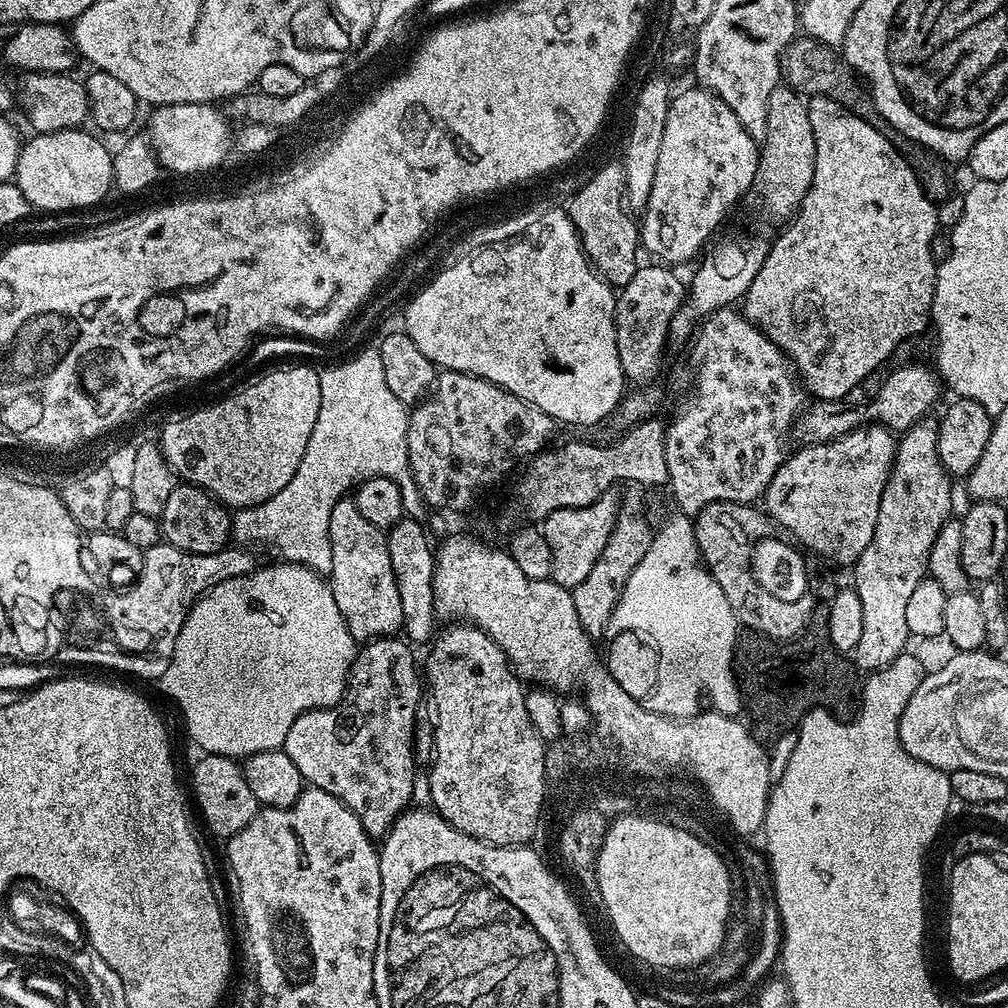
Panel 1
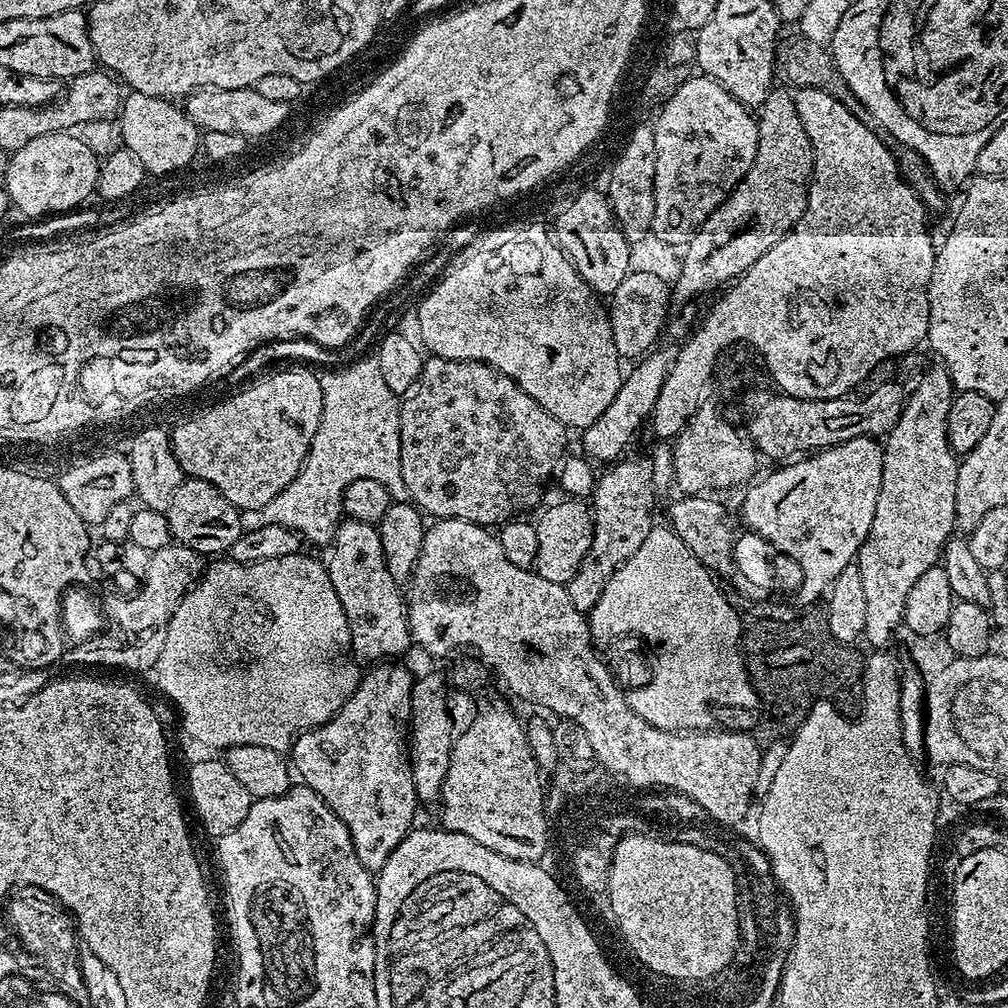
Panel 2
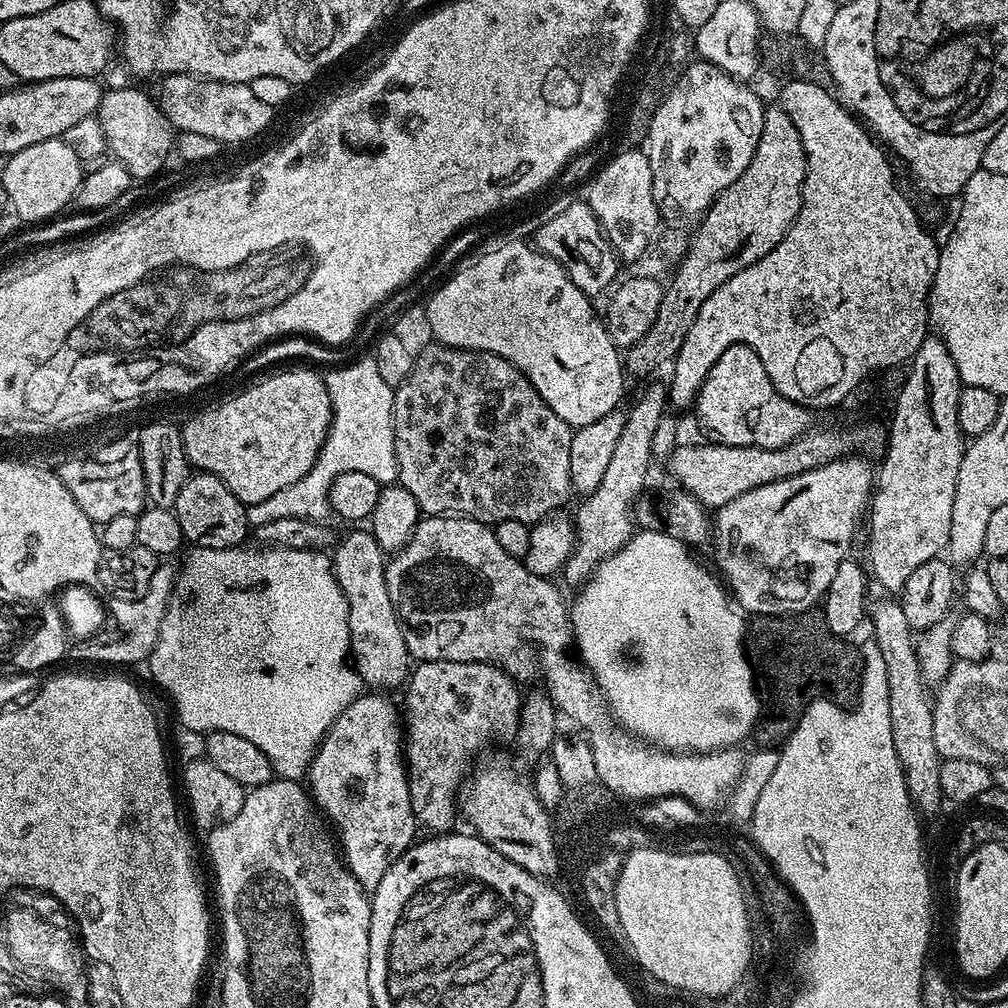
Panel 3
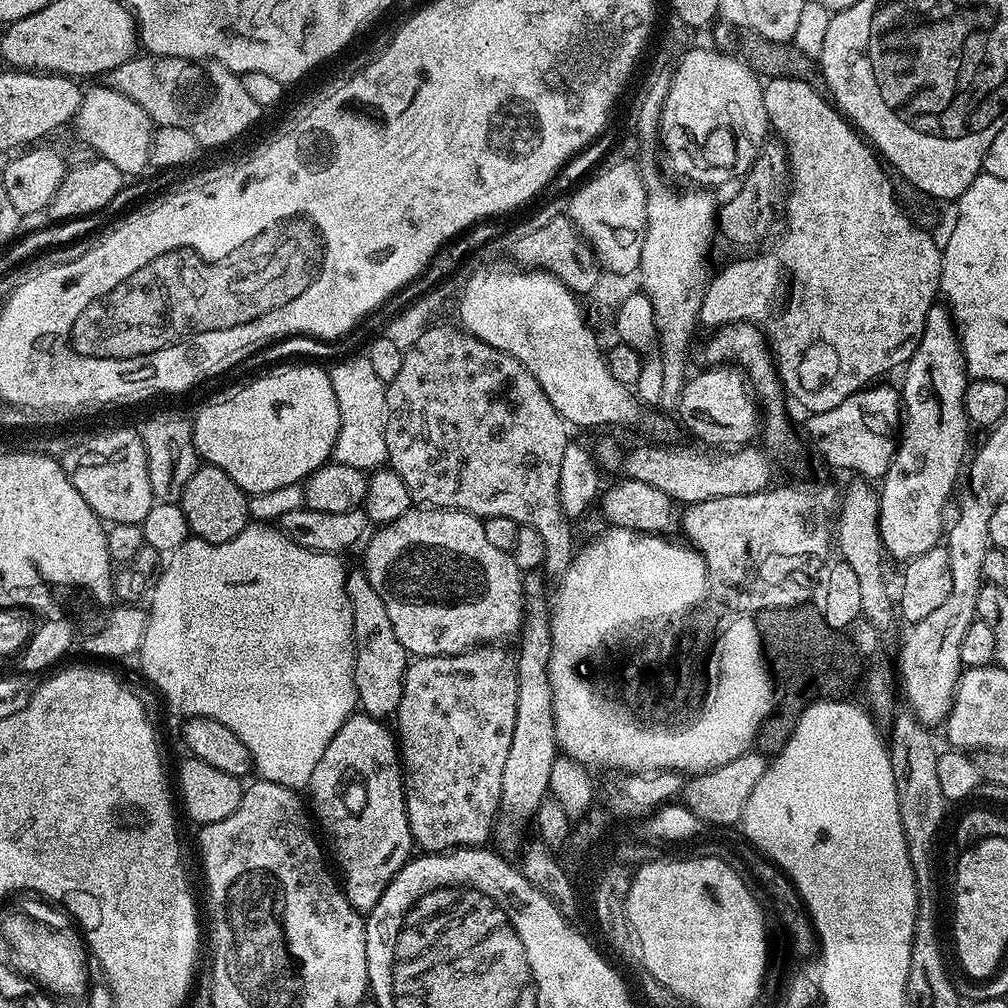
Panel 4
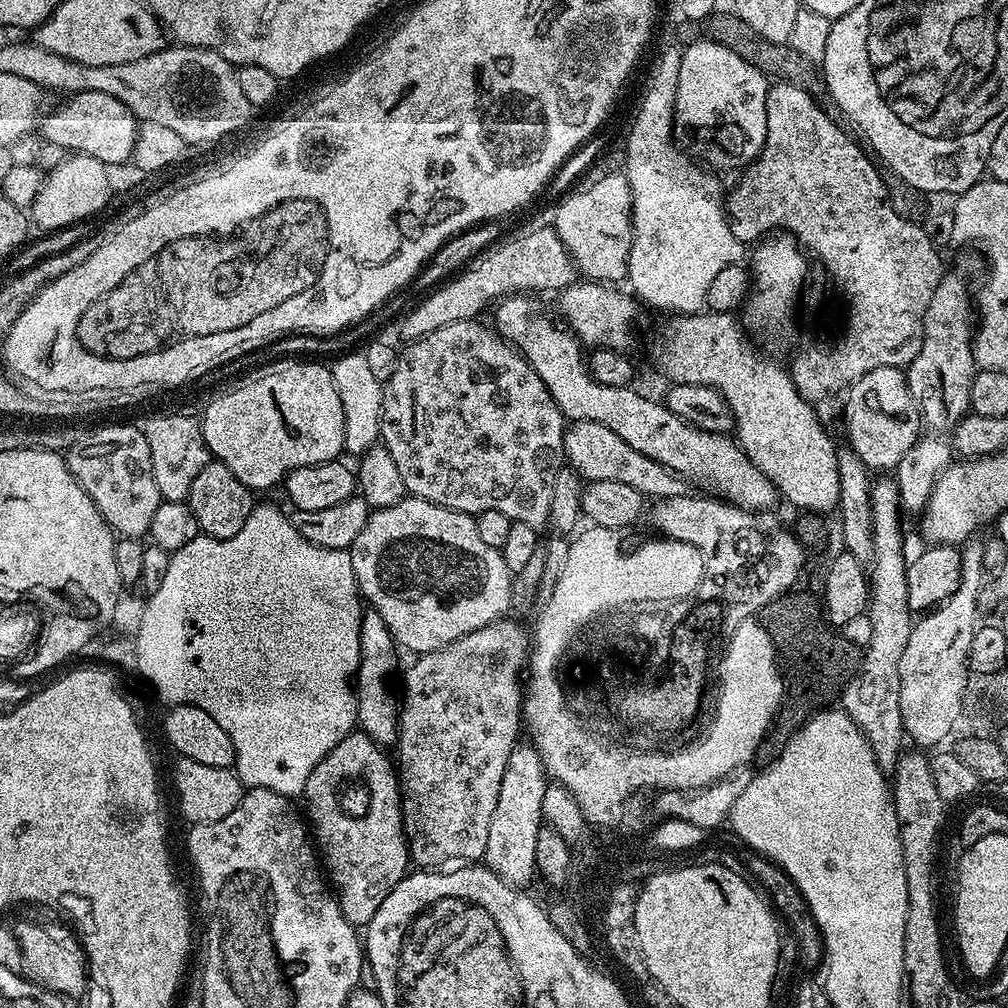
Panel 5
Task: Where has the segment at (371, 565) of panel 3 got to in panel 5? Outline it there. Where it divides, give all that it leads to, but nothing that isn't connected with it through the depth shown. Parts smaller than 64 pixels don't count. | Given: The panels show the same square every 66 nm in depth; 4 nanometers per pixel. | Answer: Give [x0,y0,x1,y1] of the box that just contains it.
[354,610,400,746]

